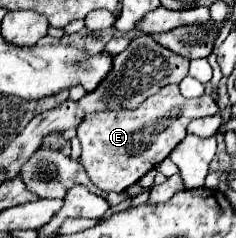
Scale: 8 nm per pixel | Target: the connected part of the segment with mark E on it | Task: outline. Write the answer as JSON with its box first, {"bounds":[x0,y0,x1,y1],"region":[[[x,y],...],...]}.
{"bounds":[78,85,218,193],"region":[[[166,85],[134,111],[120,109],[88,113],[78,125],[78,139],[82,143],[82,165],[86,167],[86,173],[96,187],[120,193],[170,155],[170,151],[186,137],[186,127],[192,119],[208,117],[216,111],[218,105],[210,95],[186,99],[180,93],[178,85]]]}

